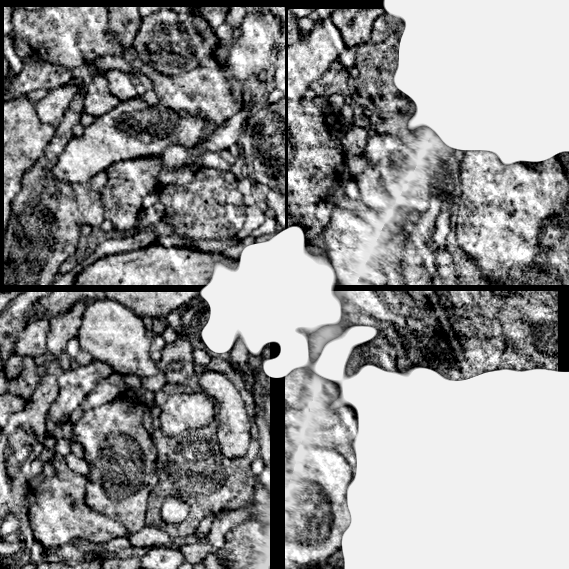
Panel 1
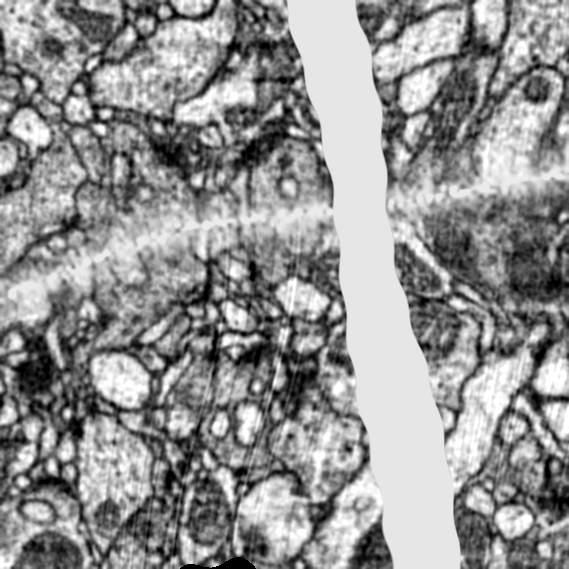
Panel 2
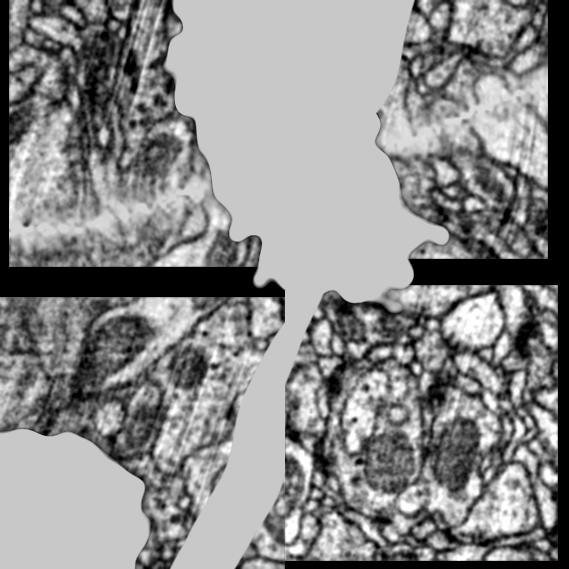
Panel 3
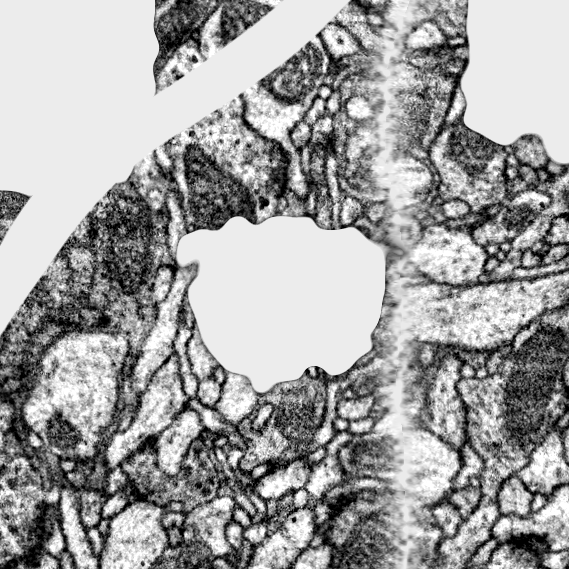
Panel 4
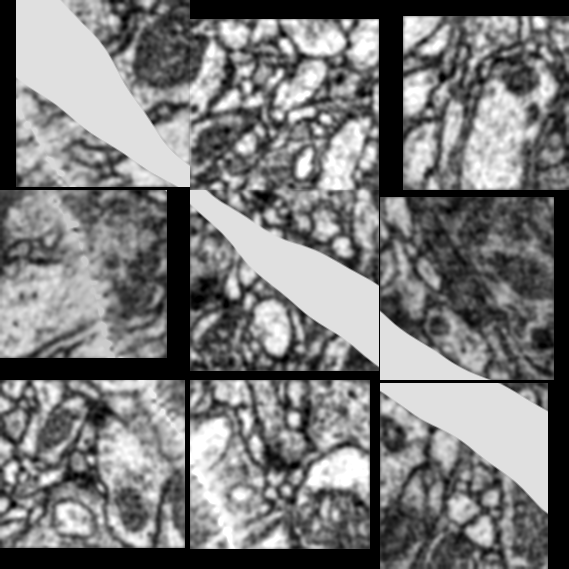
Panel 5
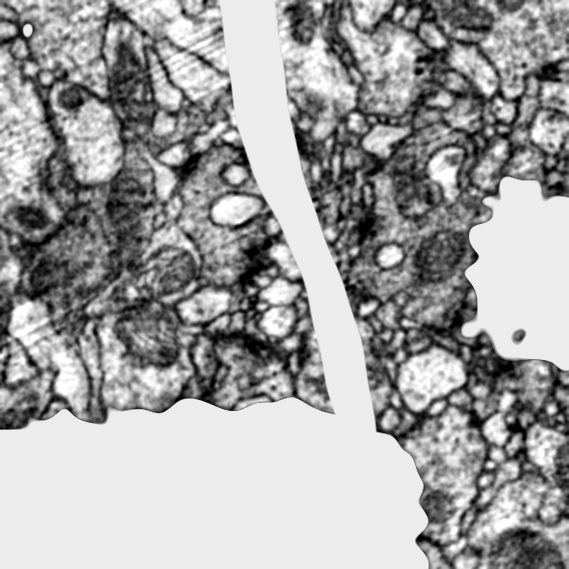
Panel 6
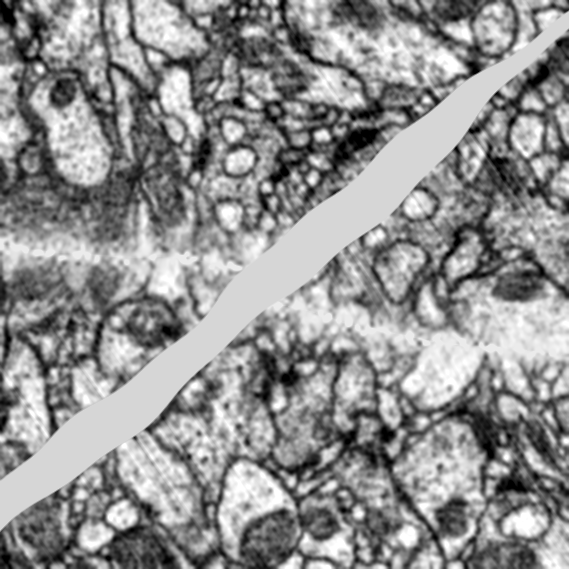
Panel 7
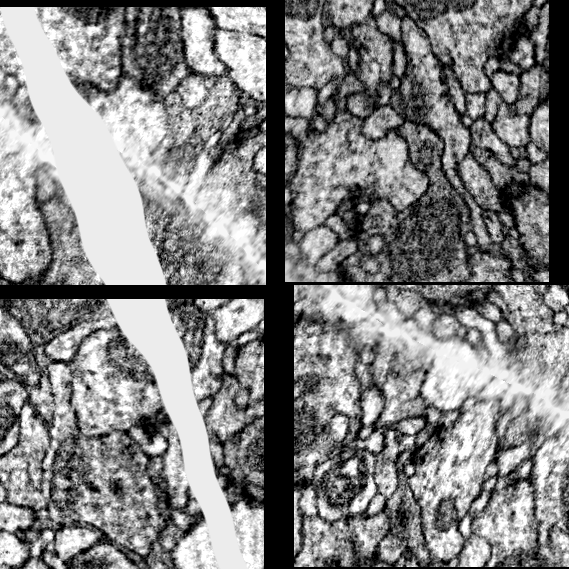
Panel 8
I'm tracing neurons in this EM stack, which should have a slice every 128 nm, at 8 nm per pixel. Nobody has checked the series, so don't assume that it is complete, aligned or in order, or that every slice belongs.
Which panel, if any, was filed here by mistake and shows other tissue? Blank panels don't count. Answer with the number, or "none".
none

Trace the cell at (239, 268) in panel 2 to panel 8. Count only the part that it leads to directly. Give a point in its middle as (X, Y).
(318, 242)

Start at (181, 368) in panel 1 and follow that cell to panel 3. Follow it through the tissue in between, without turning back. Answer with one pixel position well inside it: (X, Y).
(404, 353)

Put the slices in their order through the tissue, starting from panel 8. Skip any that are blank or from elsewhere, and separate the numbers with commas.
8, 6, 2, 7, 5, 4, 1, 3

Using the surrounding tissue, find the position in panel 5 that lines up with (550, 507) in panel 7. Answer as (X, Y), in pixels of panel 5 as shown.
(51, 507)

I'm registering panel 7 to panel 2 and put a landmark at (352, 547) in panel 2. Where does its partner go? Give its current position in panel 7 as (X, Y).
(181, 551)

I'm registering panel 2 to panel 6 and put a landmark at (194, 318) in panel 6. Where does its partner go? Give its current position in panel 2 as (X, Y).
(310, 319)

